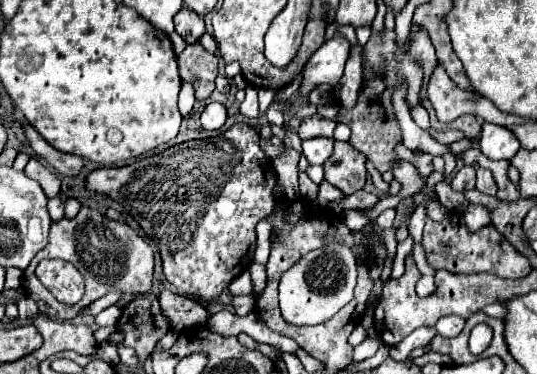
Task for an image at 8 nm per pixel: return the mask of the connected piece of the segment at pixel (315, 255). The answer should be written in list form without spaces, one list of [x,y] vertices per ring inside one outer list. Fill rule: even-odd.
[[[331,243],[309,251],[291,269],[281,275],[279,281],[279,309],[291,325],[319,325],[331,319],[341,307],[353,299],[357,283],[357,259],[351,247]]]

